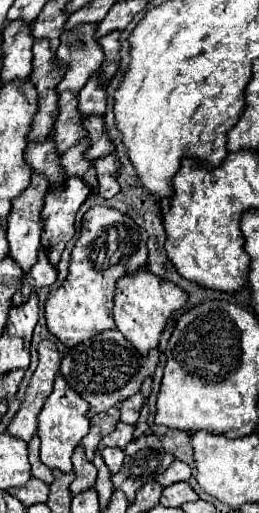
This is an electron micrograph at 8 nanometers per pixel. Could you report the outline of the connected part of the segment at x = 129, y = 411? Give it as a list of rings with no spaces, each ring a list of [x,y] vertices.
[[[146,380],[146,384],[142,384],[142,390],[136,392],[132,398],[126,398],[122,404],[120,404],[120,420],[126,422],[126,424],[136,424],[138,420],[138,414],[140,414],[140,408],[142,404],[146,402],[148,394],[150,394],[150,380]]]

